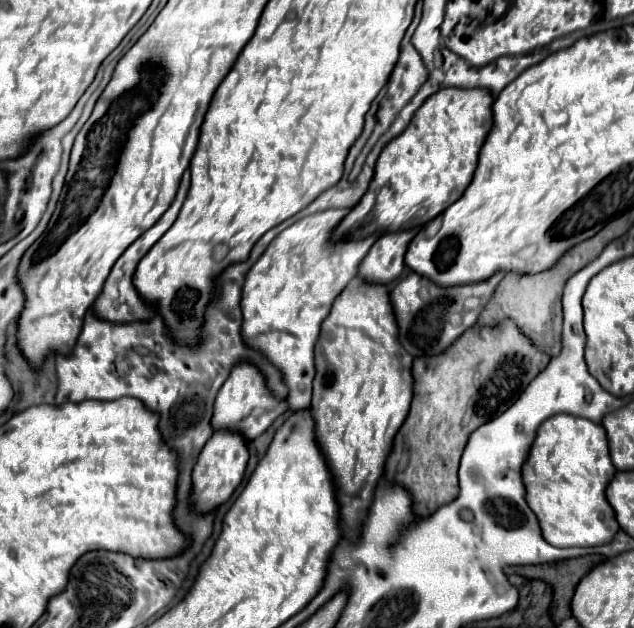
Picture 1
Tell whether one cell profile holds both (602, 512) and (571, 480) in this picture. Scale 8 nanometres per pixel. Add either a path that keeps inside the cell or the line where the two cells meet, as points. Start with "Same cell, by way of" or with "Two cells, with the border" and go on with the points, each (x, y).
Same cell, by way of (580, 489)

